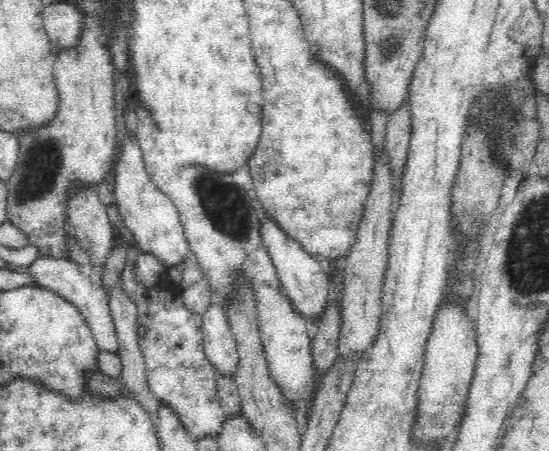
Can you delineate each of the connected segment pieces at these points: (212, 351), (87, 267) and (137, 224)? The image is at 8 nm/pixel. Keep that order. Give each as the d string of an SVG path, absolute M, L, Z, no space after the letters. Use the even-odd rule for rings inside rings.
M211 304L201 317L203 320L202 347L205 356L220 374L234 376L240 358L222 305Z
M38 255L36 260L28 267L29 273L40 287L52 290L58 296L74 304L80 311L82 318L88 323L100 350L118 354L120 348L118 335L110 315L109 293L103 287L102 274L97 272L92 264Z
M136 137L128 139L122 155L119 156L119 162L115 166L113 194L122 222L134 237L133 242L138 252L156 257L164 269L166 266L172 267L185 263L189 246L179 220L178 210L172 199L152 182L145 169Z

